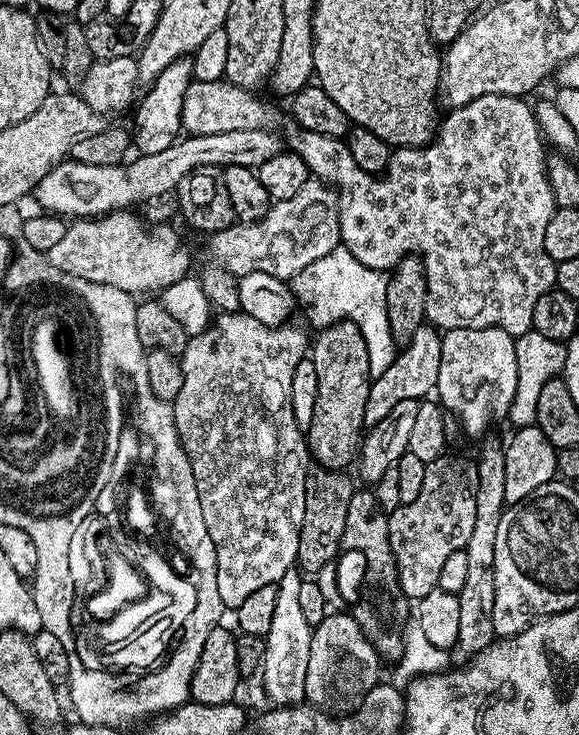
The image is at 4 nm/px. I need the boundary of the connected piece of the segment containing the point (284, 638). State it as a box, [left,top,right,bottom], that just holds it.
[262,570,312,706]

